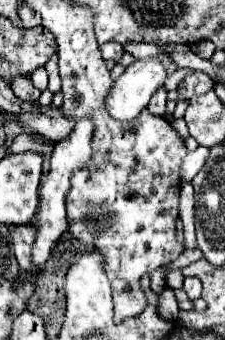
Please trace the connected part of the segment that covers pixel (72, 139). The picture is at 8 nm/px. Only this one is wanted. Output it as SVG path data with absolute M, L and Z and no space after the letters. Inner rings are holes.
M83 117L73 127L71 135L65 137L65 141L59 141L59 145L55 145L55 149L53 149L49 175L41 179L41 201L39 201L39 213L37 213L39 231L37 231L37 241L33 245L33 269L31 271L43 269L43 265L45 265L49 253L51 253L51 245L67 229L65 197L67 197L69 187L71 187L69 179L71 179L71 173L75 171L75 167L81 167L91 159L91 137L93 137L93 121L91 121L91 117Z

